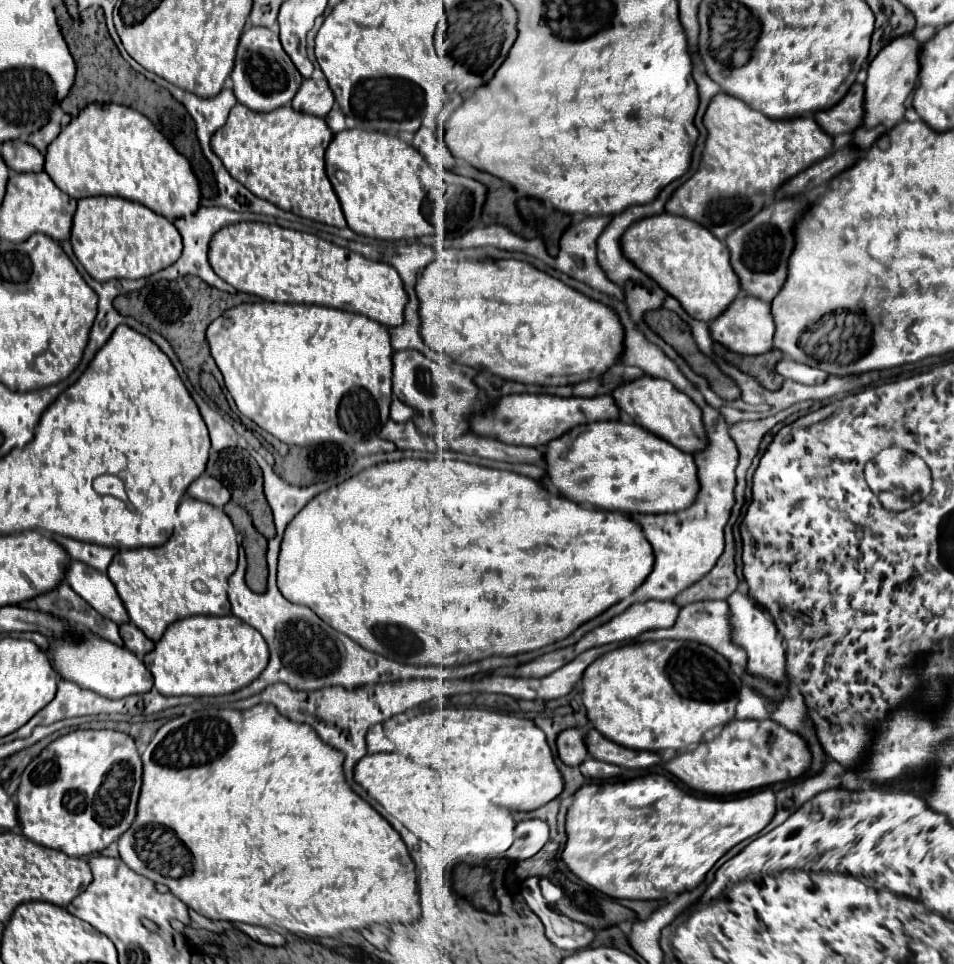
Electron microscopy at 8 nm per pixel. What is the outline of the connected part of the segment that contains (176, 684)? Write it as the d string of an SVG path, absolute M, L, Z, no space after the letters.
M188 616L170 624L154 650L144 656L162 696L222 696L248 686L268 664L268 646L262 634L246 622L228 616Z

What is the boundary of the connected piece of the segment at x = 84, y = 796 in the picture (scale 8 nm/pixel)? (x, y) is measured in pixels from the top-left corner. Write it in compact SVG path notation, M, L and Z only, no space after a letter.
M72 730L50 742L24 768L16 792L20 832L68 856L86 856L116 842L132 824L142 784L142 760L132 736L116 730Z

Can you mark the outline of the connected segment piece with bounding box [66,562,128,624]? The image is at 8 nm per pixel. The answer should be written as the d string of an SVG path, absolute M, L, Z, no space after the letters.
M70 562L66 568L66 584L102 616L116 624L128 622L128 612L104 572L98 572L84 562Z

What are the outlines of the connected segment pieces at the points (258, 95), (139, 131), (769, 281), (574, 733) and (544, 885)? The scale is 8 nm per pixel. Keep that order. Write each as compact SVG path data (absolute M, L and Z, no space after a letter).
M254 26L244 30L240 36L230 78L236 100L254 112L272 112L274 108L290 104L302 84L302 76L284 52L278 34L274 34L270 28Z
M90 104L80 110L76 118L62 128L60 136L46 148L44 172L52 182L68 196L80 200L88 196L120 196L132 202L140 202L168 220L186 216L198 210L200 188L198 180L190 168L190 162L176 152L176 148L154 128L154 124L140 112L120 106L120 104Z
M774 198L774 202L766 204L766 208L762 208L762 212L742 224L742 228L736 228L734 232L730 232L730 236L726 236L724 242L730 250L730 264L740 280L744 294L756 296L766 302L770 302L778 294L786 280L786 264L794 248L792 224L802 210L804 206L794 202L792 198Z
M568 728L558 736L558 754L564 764L580 766L586 760L588 748L584 736L586 732L582 728Z
M540 878L540 888L542 888L542 896L546 898L548 904L554 904L562 898L562 890L556 884L552 884L548 878Z

